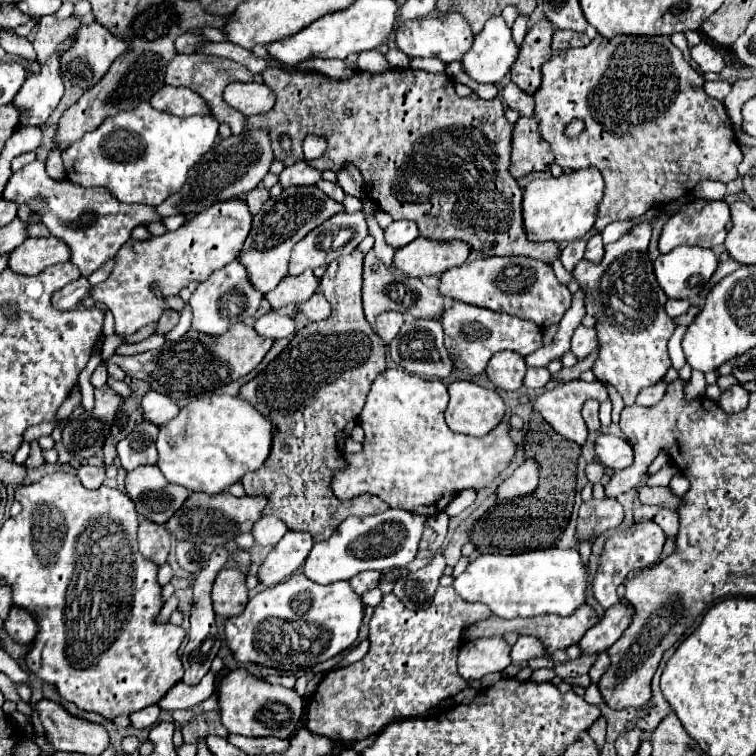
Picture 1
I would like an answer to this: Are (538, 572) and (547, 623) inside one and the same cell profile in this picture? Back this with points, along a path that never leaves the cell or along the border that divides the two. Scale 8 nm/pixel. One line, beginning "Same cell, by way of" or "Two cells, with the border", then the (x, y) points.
Two cells, with the border (493, 615), (503, 619), (533, 618), (542, 614), (567, 616), (586, 603)

